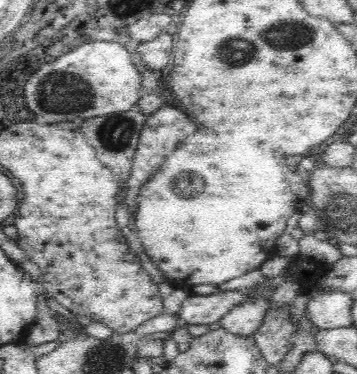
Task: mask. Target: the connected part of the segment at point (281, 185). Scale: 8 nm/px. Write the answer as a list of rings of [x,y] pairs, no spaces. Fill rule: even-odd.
[[[214,108],[212,116],[214,116],[214,118],[208,118],[208,120],[212,120],[212,124],[214,124],[216,128],[212,126],[212,128],[206,128],[206,130],[197,129],[196,132],[194,132],[192,136],[188,136],[188,140],[184,140],[184,142],[166,158],[166,162],[163,162],[159,166],[159,169],[141,185],[139,192],[140,198],[138,198],[138,212],[135,212],[134,224],[135,228],[138,229],[137,234],[143,244],[145,253],[160,270],[164,271],[167,280],[189,282],[193,285],[205,285],[209,289],[220,286],[222,283],[232,280],[232,278],[238,278],[238,276],[242,276],[242,274],[246,274],[246,272],[252,272],[252,270],[260,268],[268,259],[276,256],[278,254],[276,250],[276,240],[284,234],[286,222],[288,222],[289,218],[292,218],[292,214],[294,214],[294,210],[296,210],[298,204],[298,198],[296,198],[294,191],[290,190],[290,184],[288,184],[288,180],[286,180],[286,170],[288,170],[288,168],[284,168],[284,166],[280,164],[276,152],[270,152],[268,148],[264,148],[264,146],[260,146],[260,144],[257,146],[257,140],[264,140],[264,144],[270,144],[270,134],[268,134],[268,130],[260,128],[260,124],[258,124],[256,120],[252,122],[252,108],[246,110],[246,114],[244,114],[242,120],[240,120],[240,116],[236,116],[236,114],[234,114],[234,118],[232,118],[232,114],[230,114],[230,116],[224,114],[224,120],[226,120],[226,122],[222,122],[222,110],[220,110],[220,108],[218,108],[218,110]],[[182,184],[190,185],[182,190]]]

